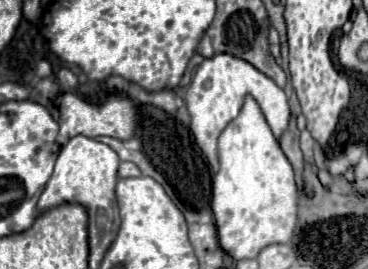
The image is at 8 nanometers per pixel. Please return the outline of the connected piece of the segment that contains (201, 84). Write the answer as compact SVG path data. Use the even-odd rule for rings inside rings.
M216 54L212 58L206 58L196 68L192 84L186 92L186 106L188 106L188 112L192 118L190 130L194 134L196 146L204 152L204 156L208 158L208 164L214 172L218 170L218 160L216 160L218 136L238 116L246 96L252 96L258 102L270 130L274 132L276 140L280 140L280 136L286 132L288 122L290 122L290 108L288 108L288 100L286 100L284 90L278 88L272 78L268 78L266 74L256 70L246 60L240 60L230 54Z

